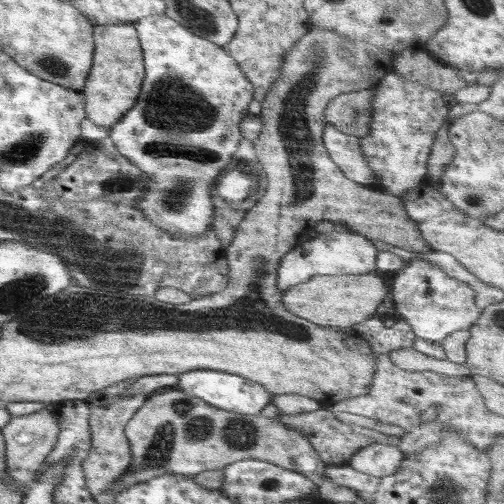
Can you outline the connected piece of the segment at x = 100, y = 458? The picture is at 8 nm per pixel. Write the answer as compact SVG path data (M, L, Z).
M124 381L118 382L103 390L92 392L84 401L89 407L92 449L90 454L82 460L82 471L86 477L86 489L93 496L110 491L114 481L120 479L120 475L128 469L132 461L132 452L130 452L130 445L125 436L125 425L147 400L148 395L138 393L121 398L127 389L132 389L132 384Z

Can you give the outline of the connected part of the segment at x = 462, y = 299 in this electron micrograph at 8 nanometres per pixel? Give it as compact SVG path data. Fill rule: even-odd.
M416 258L410 260L408 266L401 269L393 282L390 282L390 295L394 300L394 308L396 316L404 318L408 322L408 326L412 328L412 332L416 337L422 338L430 342L442 342L448 334L455 333L459 330L469 329L481 315L481 309L475 305L474 289L468 284L452 278L442 267L426 261L424 258Z

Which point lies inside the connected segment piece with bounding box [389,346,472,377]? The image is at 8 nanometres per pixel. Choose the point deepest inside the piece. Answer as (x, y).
(408, 359)

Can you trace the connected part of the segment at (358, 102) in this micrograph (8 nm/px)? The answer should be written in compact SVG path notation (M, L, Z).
M352 91L333 98L323 120L350 136L368 136L372 120L372 92Z

